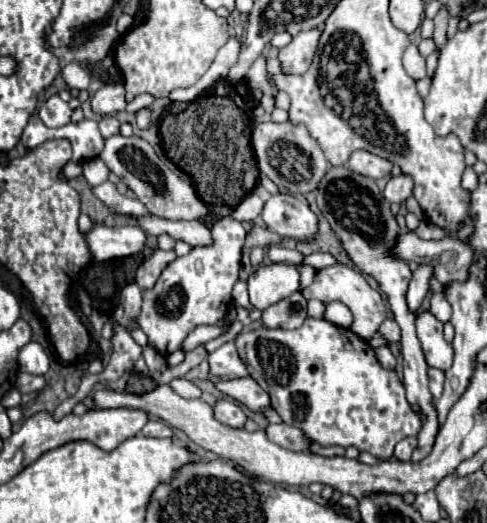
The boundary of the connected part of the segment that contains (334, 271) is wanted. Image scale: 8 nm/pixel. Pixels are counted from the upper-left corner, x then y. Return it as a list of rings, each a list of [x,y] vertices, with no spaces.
[[[335,264],[335,266],[329,266],[329,268],[323,268],[315,274],[315,280],[311,286],[307,286],[305,290],[301,290],[301,294],[311,300],[311,298],[317,298],[325,304],[329,302],[343,302],[351,314],[353,314],[353,324],[351,324],[351,330],[361,336],[363,340],[369,340],[381,326],[381,322],[387,318],[387,308],[383,304],[383,298],[377,290],[373,290],[367,280],[363,278],[361,272],[345,266],[345,264]]]

